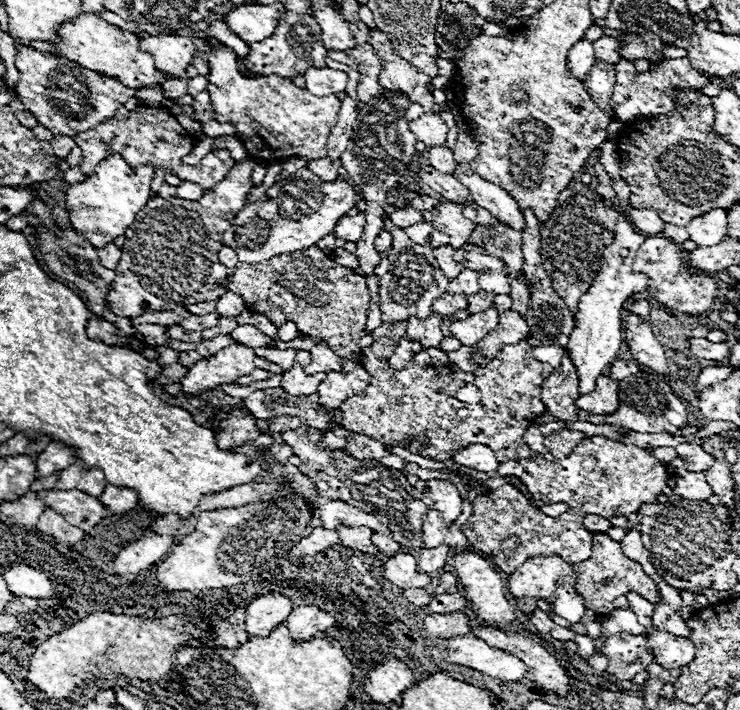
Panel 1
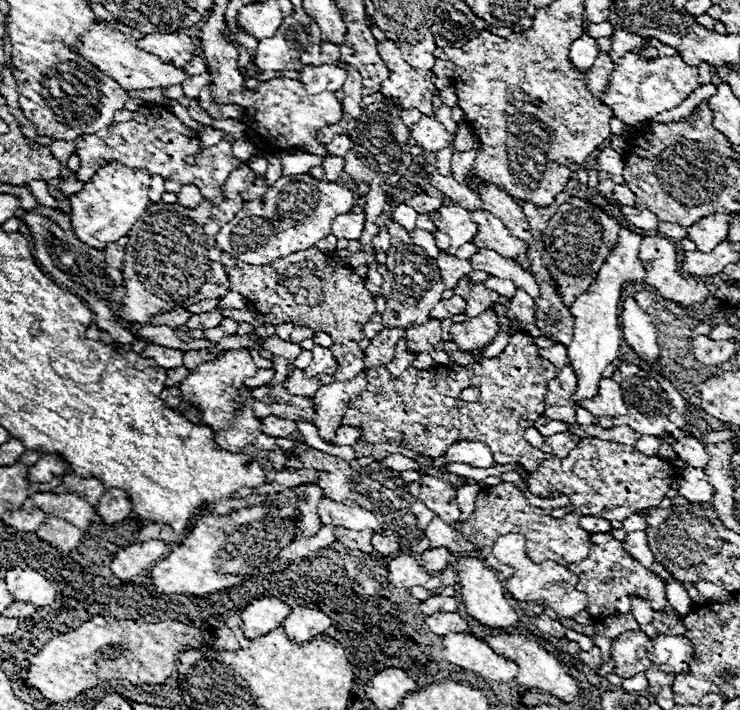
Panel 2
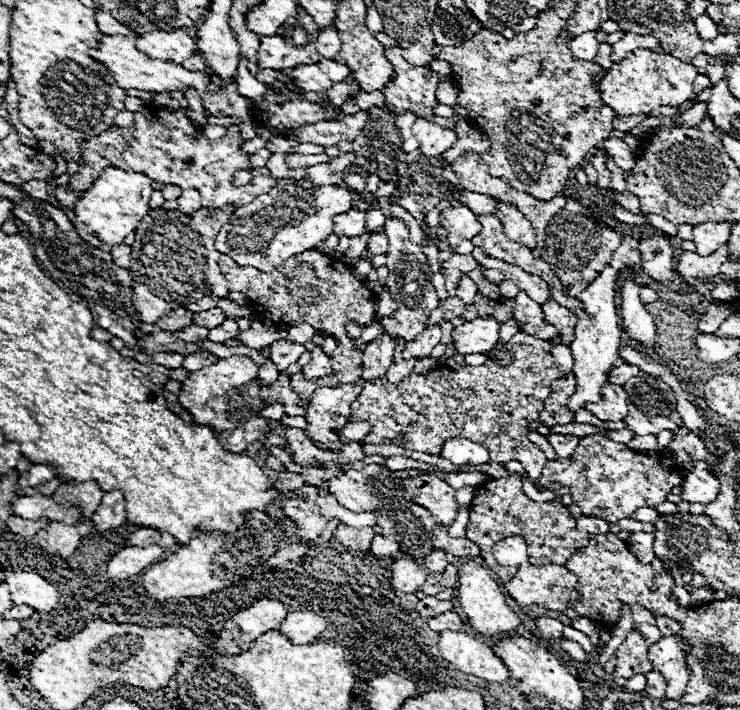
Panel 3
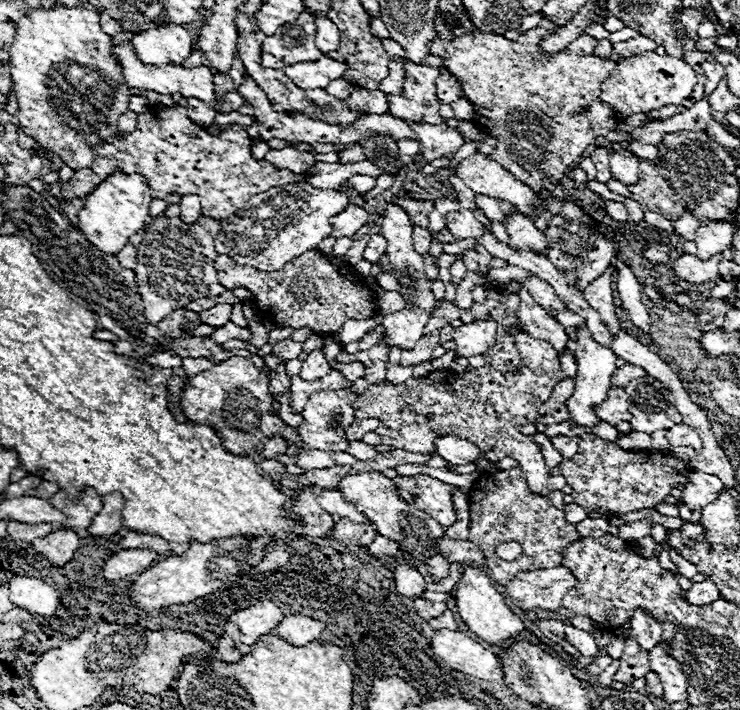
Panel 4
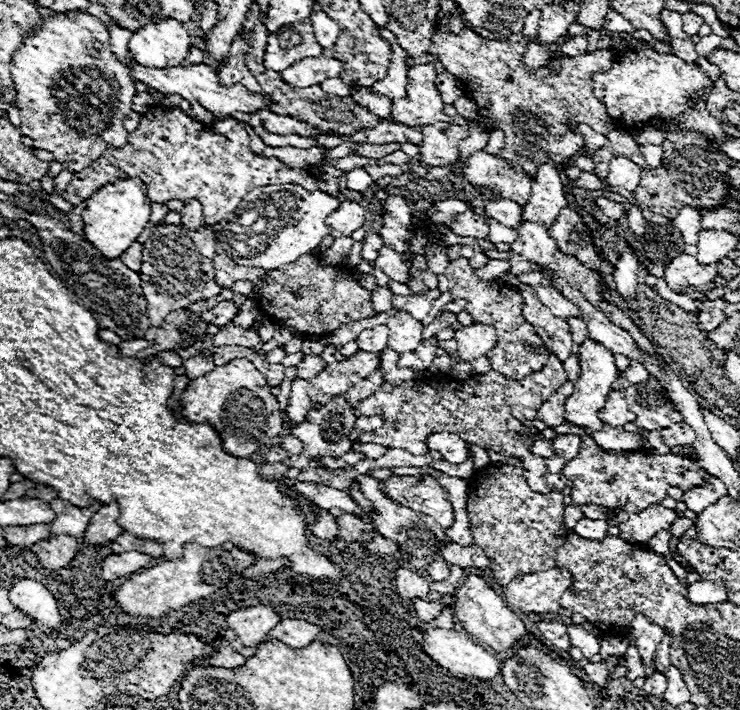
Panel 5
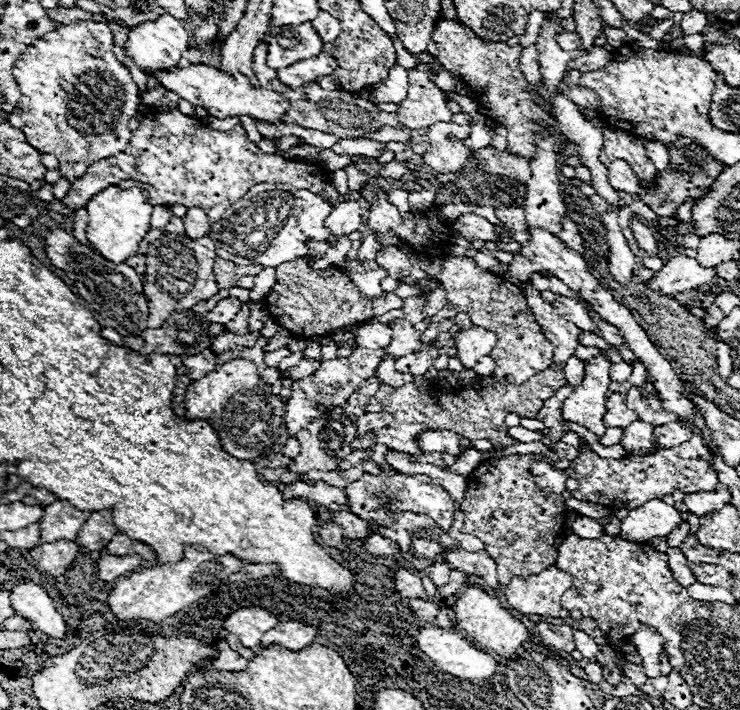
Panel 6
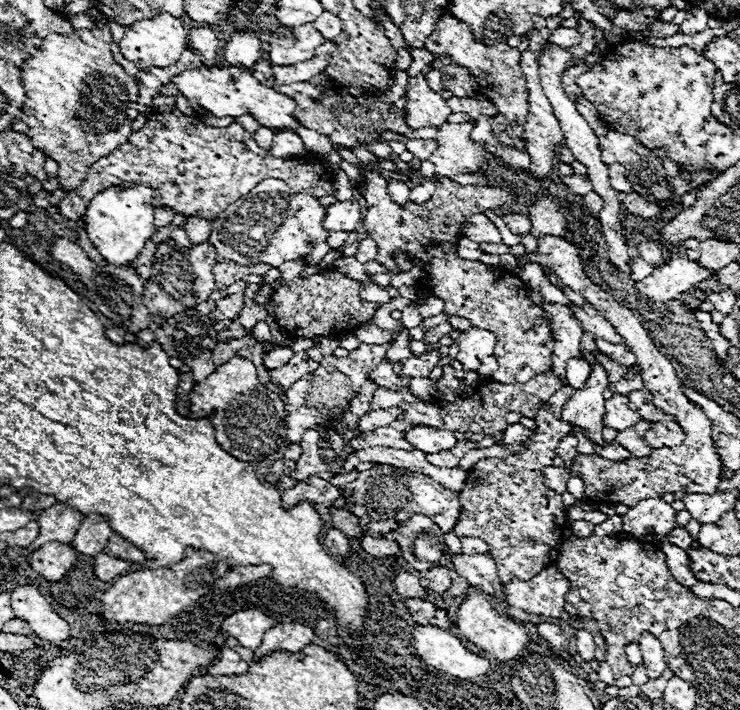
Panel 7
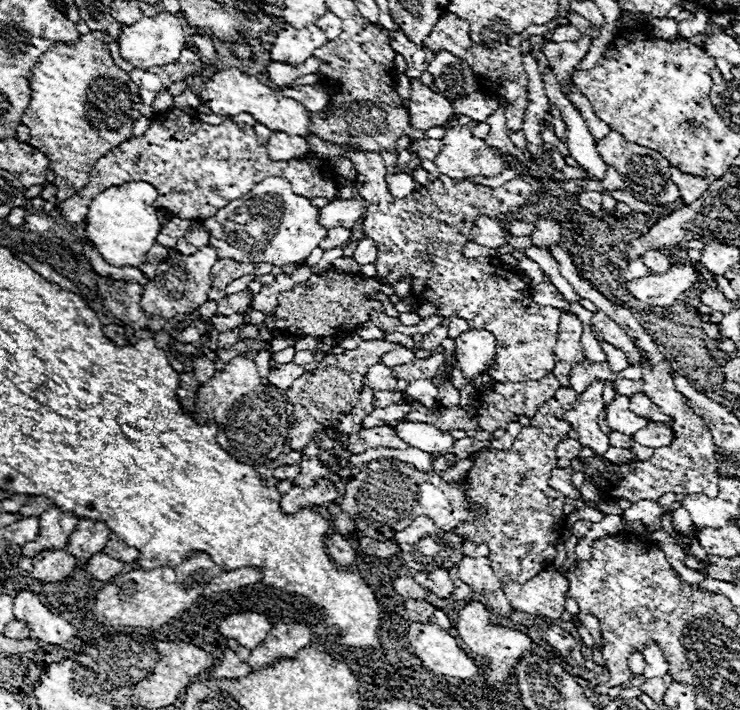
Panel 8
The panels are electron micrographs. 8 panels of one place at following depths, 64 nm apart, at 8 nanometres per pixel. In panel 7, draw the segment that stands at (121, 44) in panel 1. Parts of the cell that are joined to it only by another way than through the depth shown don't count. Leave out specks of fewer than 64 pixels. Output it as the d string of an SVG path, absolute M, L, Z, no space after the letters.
M200 66L200 68L190 68L184 70L182 74L174 76L170 80L170 84L174 84L182 96L186 96L188 100L196 102L198 106L202 106L204 110L212 112L214 116L222 118L222 116L242 116L242 114L250 114L254 116L262 126L268 128L280 128L280 126L300 126L294 120L294 108L296 102L268 86L262 86L260 82L256 82L256 78L240 68L216 68L216 66Z

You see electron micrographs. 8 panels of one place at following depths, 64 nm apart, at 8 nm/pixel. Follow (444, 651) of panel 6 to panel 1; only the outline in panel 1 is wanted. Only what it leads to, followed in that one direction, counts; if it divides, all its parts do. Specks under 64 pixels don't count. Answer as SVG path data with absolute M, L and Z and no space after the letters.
M474 634L450 638L448 658L454 664L468 666L502 682L522 682L528 672L528 666L520 658L488 646L484 640L476 638Z

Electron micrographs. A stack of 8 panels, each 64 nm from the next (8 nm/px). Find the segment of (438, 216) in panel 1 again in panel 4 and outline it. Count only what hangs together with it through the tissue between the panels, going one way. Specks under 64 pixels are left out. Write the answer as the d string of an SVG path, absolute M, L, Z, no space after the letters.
M462 208L456 212L448 212L446 214L446 228L450 230L450 234L456 240L464 240L464 238L478 238L480 234L484 234L484 226L474 218L474 212Z

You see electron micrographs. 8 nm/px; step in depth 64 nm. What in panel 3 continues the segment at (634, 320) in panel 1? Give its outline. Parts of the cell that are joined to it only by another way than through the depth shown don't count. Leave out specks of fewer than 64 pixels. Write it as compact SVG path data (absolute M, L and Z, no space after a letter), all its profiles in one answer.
M626 280L620 294L622 294L622 326L630 340L640 342L648 352L656 346L656 326L644 304L640 302L640 286L632 280Z

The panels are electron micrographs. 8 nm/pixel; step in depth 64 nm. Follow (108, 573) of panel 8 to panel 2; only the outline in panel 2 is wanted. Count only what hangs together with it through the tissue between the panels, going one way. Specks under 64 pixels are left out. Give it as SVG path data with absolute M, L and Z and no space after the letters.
M146 540L140 544L130 544L124 550L120 550L112 560L112 574L120 580L138 576L142 570L152 568L166 552L168 544L164 540Z

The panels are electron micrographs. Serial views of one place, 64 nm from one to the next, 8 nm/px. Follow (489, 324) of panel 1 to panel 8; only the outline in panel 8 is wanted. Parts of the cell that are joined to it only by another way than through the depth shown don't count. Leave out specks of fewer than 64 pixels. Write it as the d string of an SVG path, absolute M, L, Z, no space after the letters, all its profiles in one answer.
M470 328L456 338L456 362L466 378L478 378L484 372L488 360L492 360L494 356L496 356L496 338L488 330Z

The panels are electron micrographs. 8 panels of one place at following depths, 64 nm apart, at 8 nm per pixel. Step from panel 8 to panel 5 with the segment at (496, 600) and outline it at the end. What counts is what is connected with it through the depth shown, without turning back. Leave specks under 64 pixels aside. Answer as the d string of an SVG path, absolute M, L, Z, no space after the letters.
M446 542L442 546L442 558L450 564L450 566L460 566L464 570L476 568L484 574L490 574L490 560L486 558L484 550L478 546L460 546L456 542Z

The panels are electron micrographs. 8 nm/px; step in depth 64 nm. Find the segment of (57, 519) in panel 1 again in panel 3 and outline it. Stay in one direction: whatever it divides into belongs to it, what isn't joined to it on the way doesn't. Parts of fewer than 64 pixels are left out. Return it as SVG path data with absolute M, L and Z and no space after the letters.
M50 520L38 534L38 544L46 550L50 550L52 554L58 554L60 558L68 558L72 556L72 552L78 548L82 536L78 532L76 526L64 524L64 522L54 522Z

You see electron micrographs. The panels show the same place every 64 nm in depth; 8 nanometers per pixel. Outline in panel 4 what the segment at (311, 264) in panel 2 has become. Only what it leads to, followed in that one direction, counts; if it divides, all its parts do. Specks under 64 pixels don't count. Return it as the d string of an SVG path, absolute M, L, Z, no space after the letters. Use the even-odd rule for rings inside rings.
M308 250L292 262L286 262L282 270L262 272L252 266L240 266L230 256L220 254L214 260L220 284L228 290L238 286L250 290L252 302L260 314L276 326L310 328L316 334L336 334L346 320L368 320L376 316L374 294L368 290L346 266L332 264L322 252ZM348 362L348 364L334 366L334 368L340 370L340 374L342 374L348 382L356 382L358 378L364 376L364 364L362 364L362 362Z

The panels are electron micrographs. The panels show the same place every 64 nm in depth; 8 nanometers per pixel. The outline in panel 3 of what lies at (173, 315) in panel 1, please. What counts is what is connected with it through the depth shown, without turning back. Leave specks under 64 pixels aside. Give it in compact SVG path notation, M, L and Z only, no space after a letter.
M178 308L178 310L172 310L170 314L158 318L156 326L158 326L160 330L176 332L176 330L180 330L180 328L188 328L188 326L192 324L192 316L194 316L194 314L192 314L190 310L186 310L186 308Z

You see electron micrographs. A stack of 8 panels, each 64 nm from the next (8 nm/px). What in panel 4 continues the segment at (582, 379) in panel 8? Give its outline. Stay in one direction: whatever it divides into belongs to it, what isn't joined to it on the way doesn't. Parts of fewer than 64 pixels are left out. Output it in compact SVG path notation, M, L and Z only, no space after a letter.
M566 350L566 354L558 354L558 360L560 360L560 366L562 366L562 372L570 378L576 376L576 360L574 360L574 354L570 350Z

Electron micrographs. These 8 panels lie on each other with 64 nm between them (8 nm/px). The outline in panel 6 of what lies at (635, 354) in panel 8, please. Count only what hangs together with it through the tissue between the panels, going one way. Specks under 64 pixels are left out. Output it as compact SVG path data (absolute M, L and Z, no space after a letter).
M558 296L558 298L552 302L552 306L554 306L554 310L556 310L560 316L568 318L570 322L576 322L578 328L588 330L588 332L596 332L596 326L594 326L594 322L592 322L592 318L588 316L586 308L584 308L580 302L576 302L576 300L572 300L572 298L566 298L566 296Z

